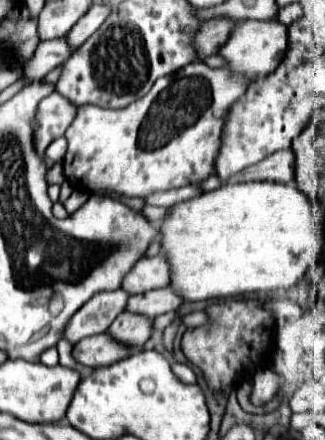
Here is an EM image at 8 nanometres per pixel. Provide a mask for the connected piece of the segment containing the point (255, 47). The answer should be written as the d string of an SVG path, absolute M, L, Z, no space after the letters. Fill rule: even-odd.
M244 19L234 25L234 31L230 33L230 39L226 45L218 51L226 61L232 71L242 71L248 75L250 81L272 73L278 63L282 61L286 53L286 25L282 25L278 19L270 19L270 23L254 21L254 19Z

